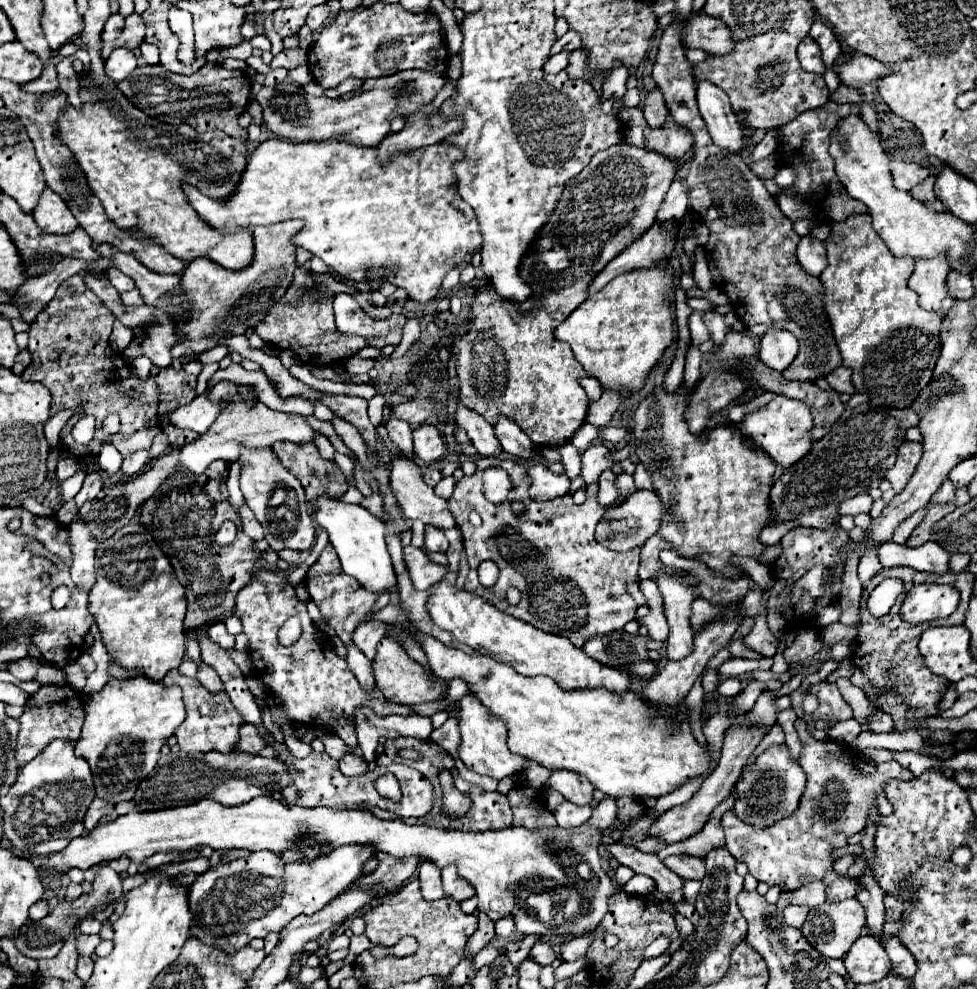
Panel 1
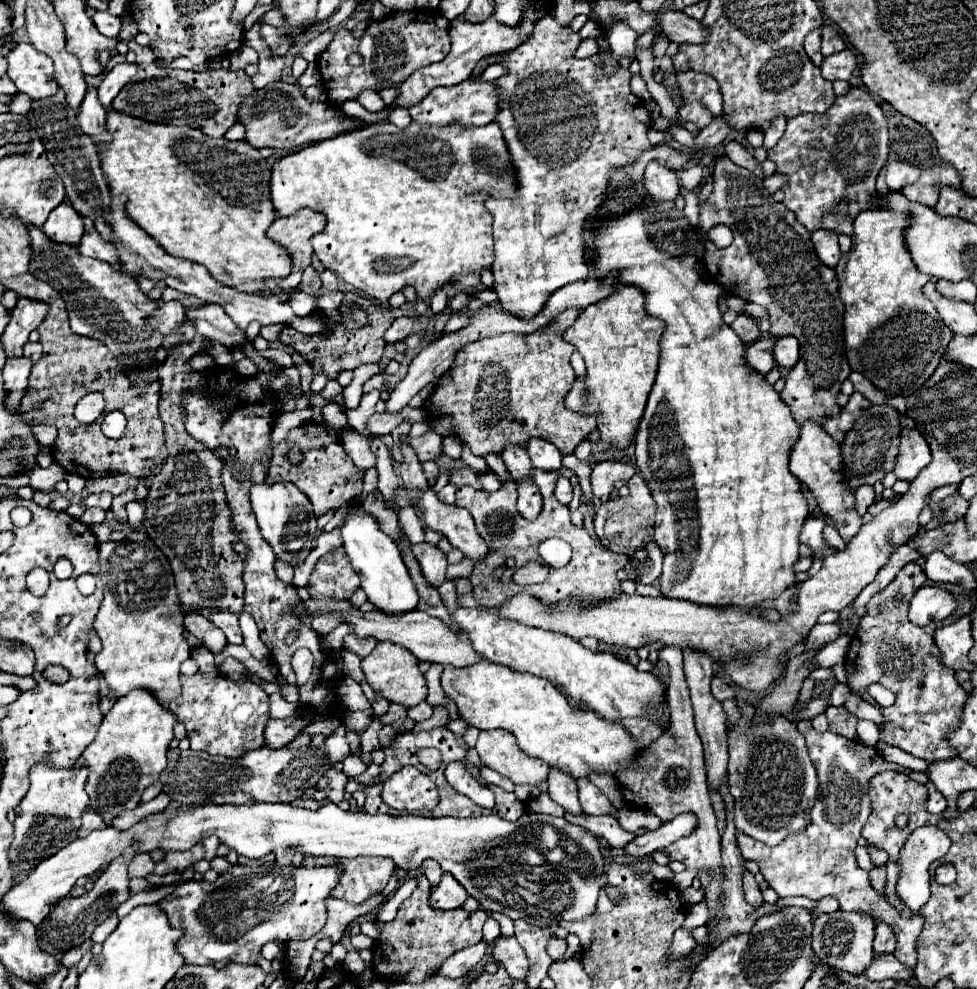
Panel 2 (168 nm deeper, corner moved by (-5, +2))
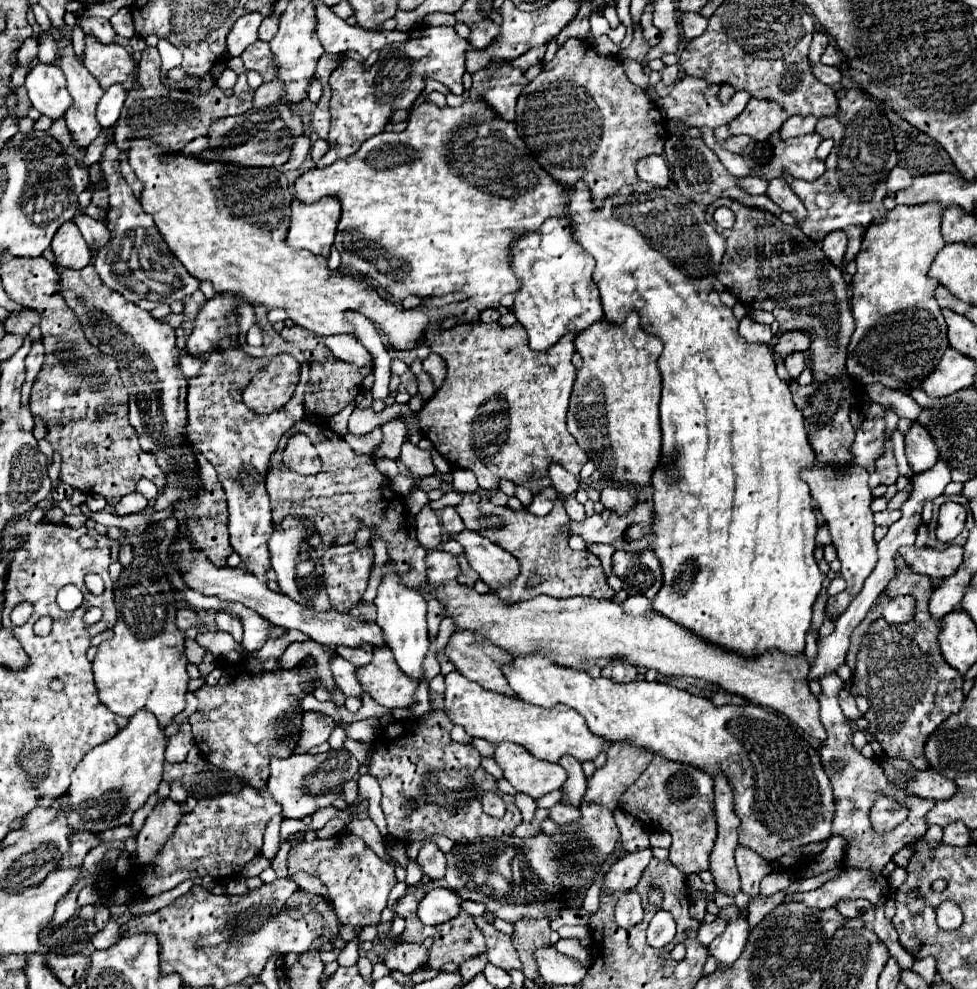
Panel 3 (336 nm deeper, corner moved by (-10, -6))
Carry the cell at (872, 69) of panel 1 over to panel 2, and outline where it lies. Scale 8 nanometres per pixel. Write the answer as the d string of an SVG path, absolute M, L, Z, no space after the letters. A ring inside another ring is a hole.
M844 49L838 55L830 55L824 59L822 63L822 77L828 81L836 81L836 79L844 79L850 81L852 73L858 69L858 59L854 57L852 51Z

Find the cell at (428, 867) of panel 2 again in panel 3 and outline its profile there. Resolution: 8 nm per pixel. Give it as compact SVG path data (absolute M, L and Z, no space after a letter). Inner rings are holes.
M425 843L419 851L419 863L429 879L439 881L445 877L445 853L435 843Z

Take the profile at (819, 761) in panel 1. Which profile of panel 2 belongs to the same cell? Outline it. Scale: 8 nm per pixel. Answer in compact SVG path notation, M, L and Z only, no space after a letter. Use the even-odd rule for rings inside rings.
M800 721L798 731L806 737L810 759L818 771L818 799L812 809L812 821L804 833L794 837L786 837L776 847L768 847L756 839L746 837L744 833L736 833L736 843L740 853L748 861L756 861L760 865L760 873L768 881L768 885L778 893L778 897L790 895L804 895L808 899L822 899L826 895L838 897L842 911L870 911L874 921L882 921L892 927L896 935L896 959L904 965L916 965L916 937L922 929L922 917L914 915L912 919L904 919L888 901L886 897L878 895L870 885L868 871L858 869L854 849L860 839L860 831L870 815L870 799L868 799L868 781L880 771L896 769L905 771L913 780L925 785L928 776L925 772L909 771L902 769L896 763L888 763L882 759L876 747L866 747L860 741L850 741L838 733L826 731L816 733L810 721Z

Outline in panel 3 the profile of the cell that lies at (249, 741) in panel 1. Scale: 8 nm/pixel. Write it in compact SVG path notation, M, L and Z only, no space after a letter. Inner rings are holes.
M305 713L303 723L301 723L301 733L295 745L295 753L307 753L311 747L325 743L331 731L333 731L331 717L317 715L317 713Z

